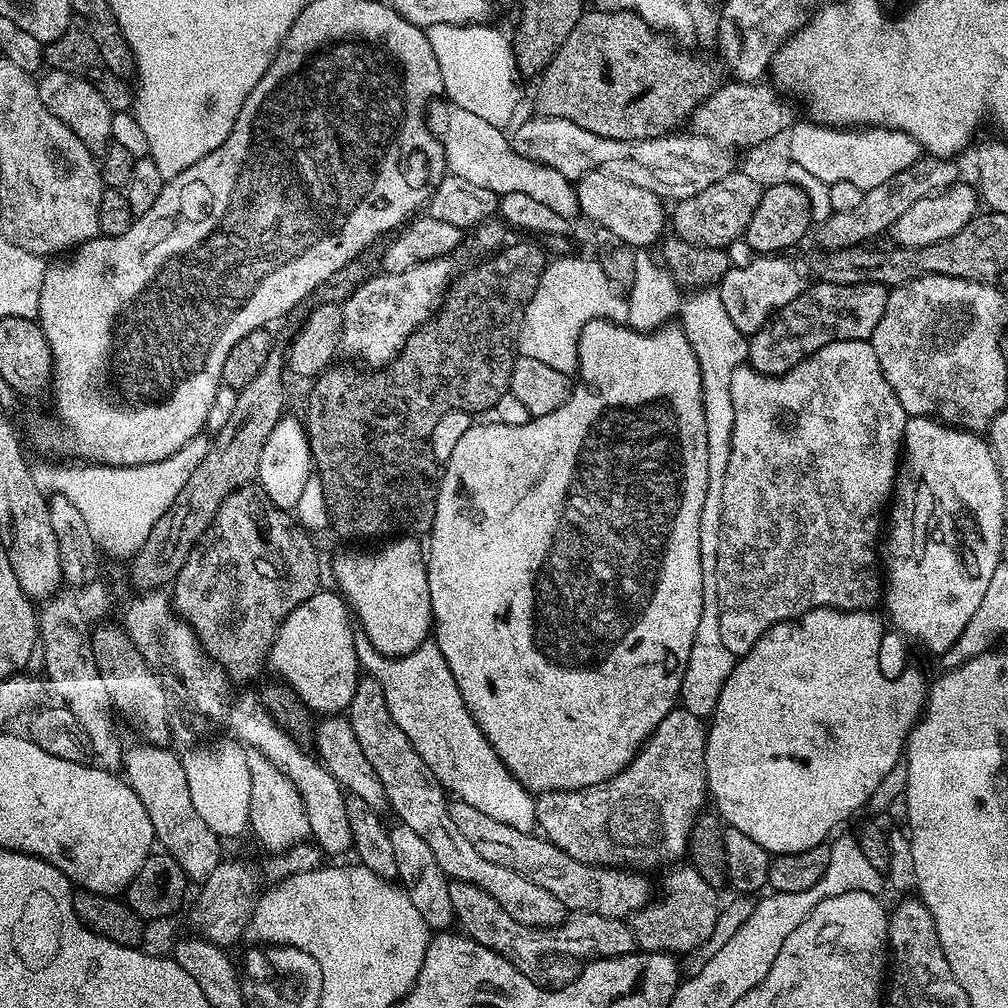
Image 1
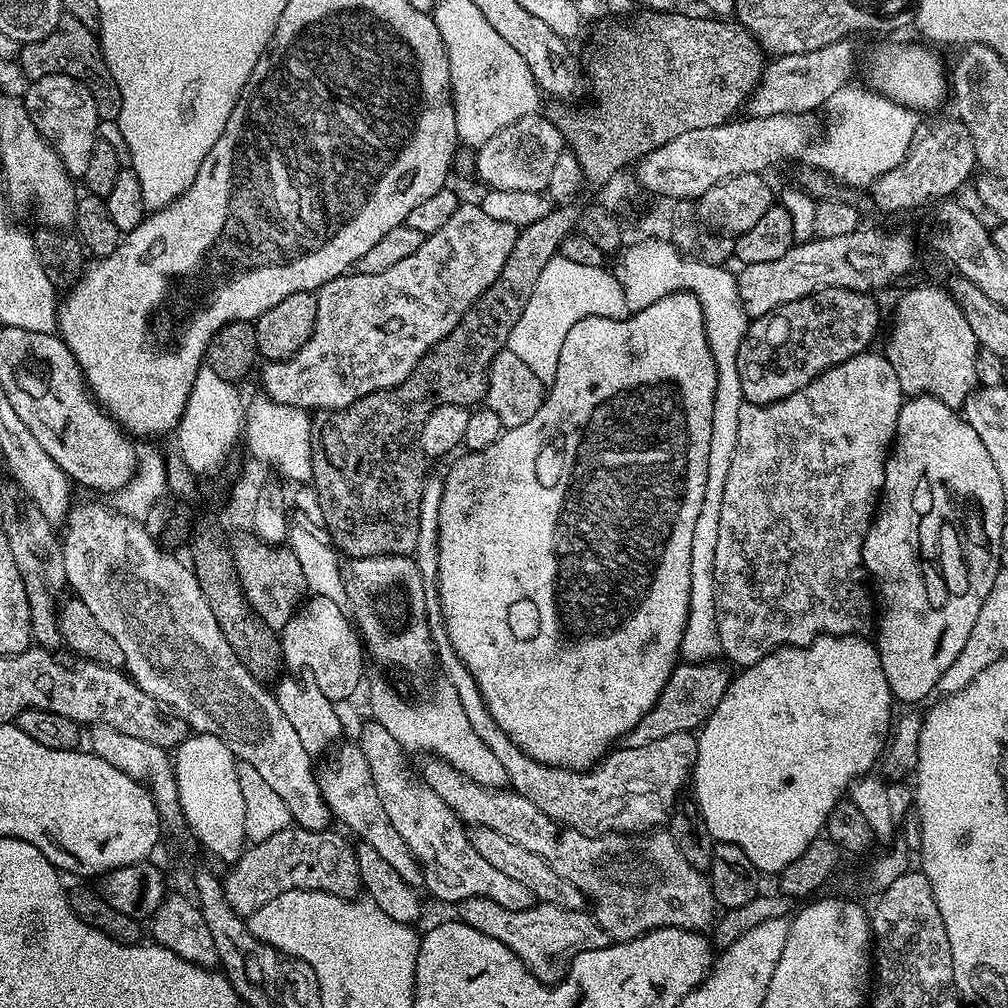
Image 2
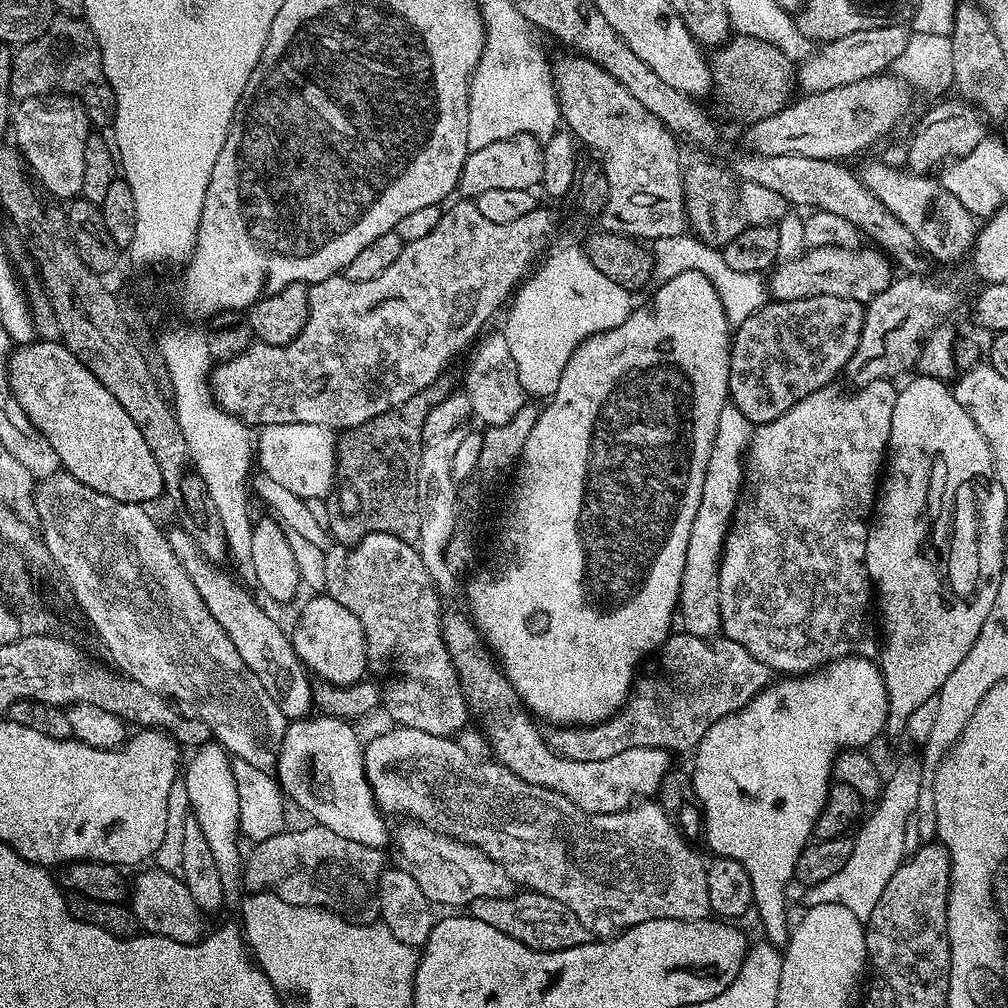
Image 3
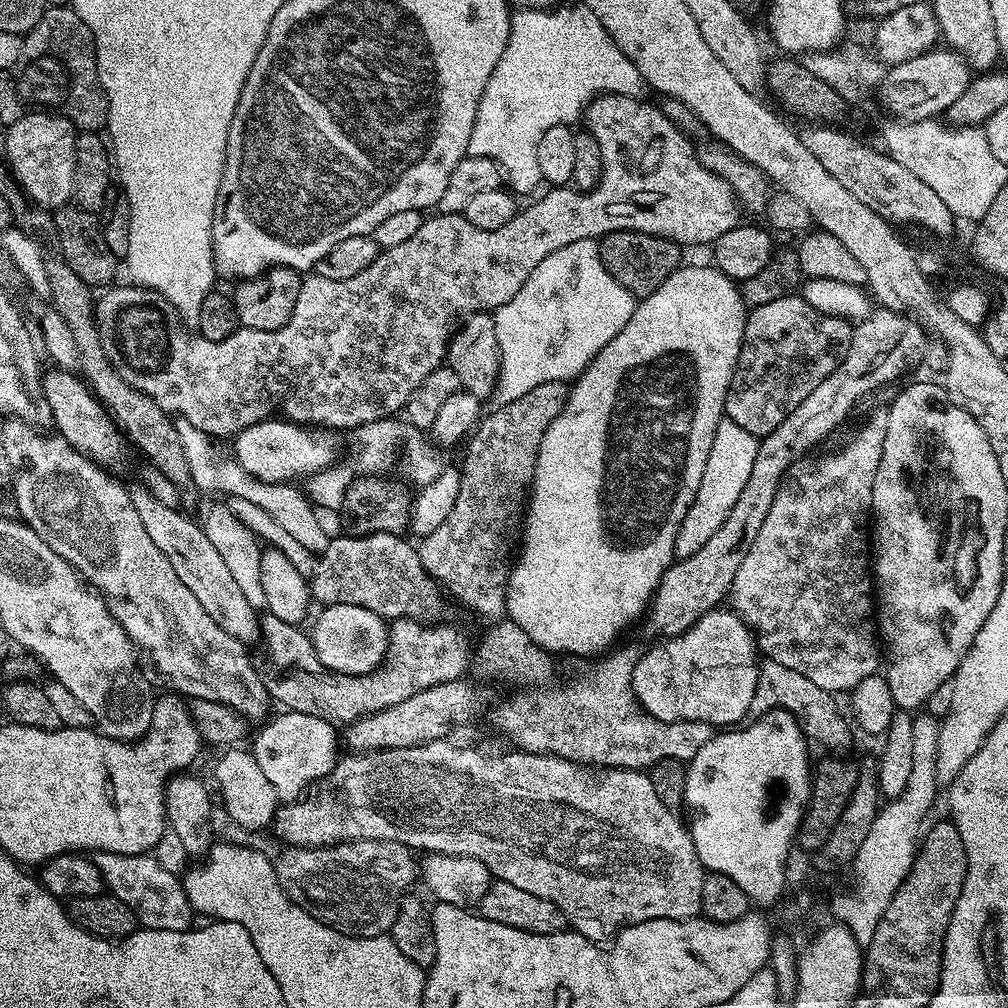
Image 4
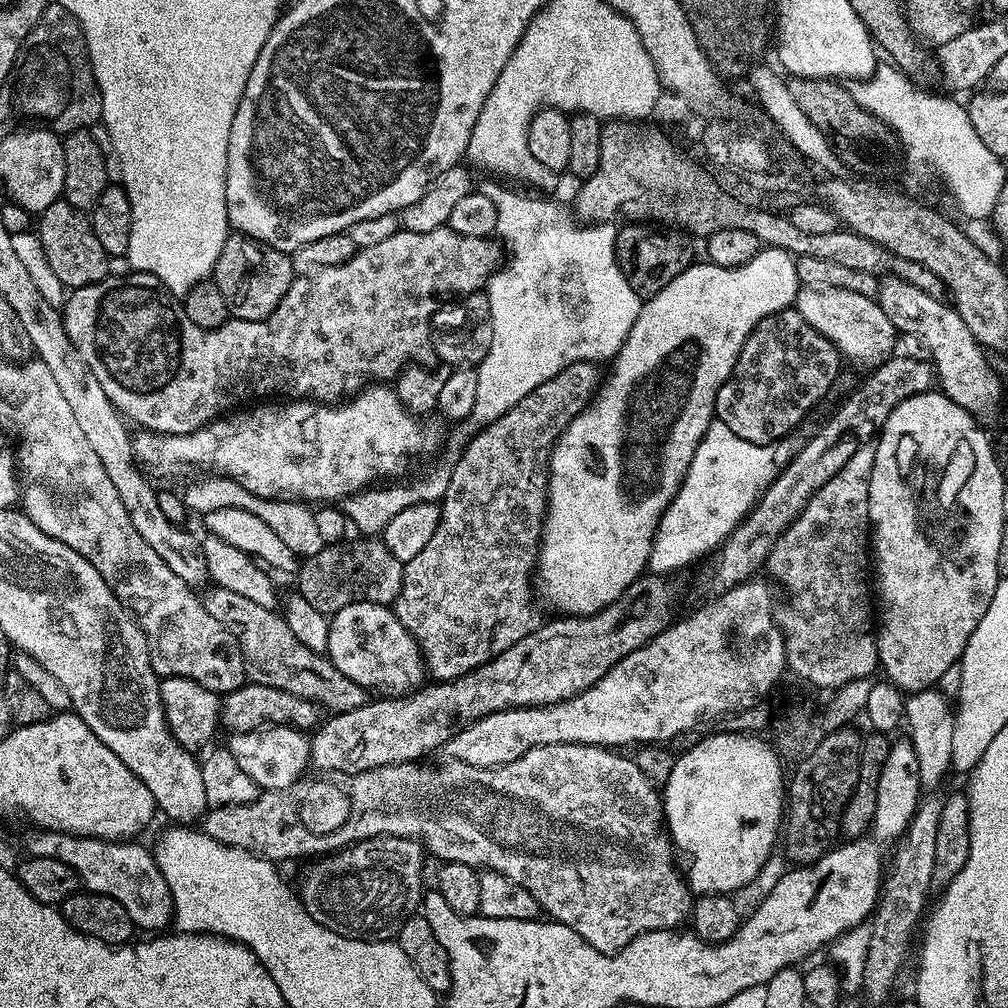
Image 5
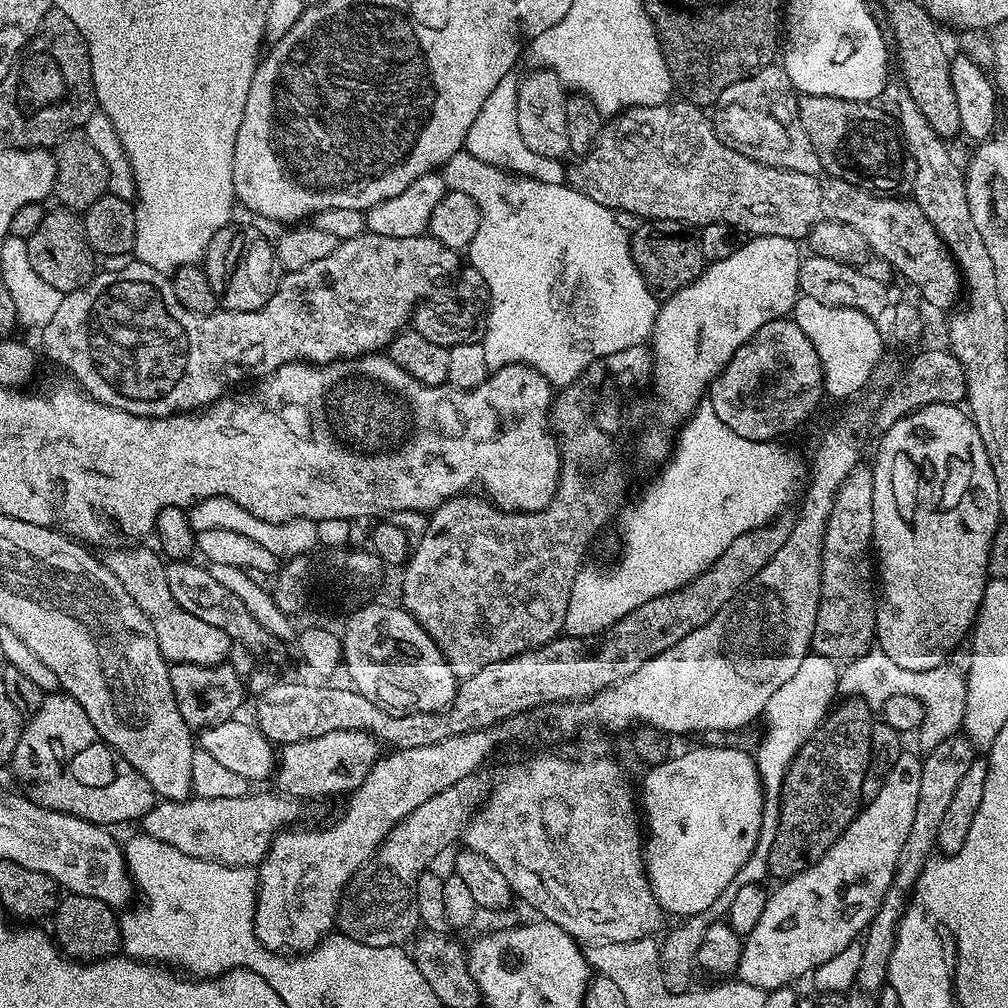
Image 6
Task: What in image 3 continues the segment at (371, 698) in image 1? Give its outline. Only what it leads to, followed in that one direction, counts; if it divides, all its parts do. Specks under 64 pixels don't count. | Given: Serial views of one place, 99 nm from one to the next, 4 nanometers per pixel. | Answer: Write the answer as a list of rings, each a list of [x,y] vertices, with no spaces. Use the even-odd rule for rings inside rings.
[[[404,822],[400,829],[395,829],[394,844],[400,847],[400,856],[403,867],[418,882],[422,894],[434,906],[440,904],[460,904],[466,906],[474,902],[474,898],[506,898],[513,895],[514,885],[506,874],[506,870],[500,864],[495,864],[489,856],[482,854],[473,844],[463,844],[461,840],[455,840],[452,836],[446,836],[443,832],[429,828],[427,824],[419,822]]]

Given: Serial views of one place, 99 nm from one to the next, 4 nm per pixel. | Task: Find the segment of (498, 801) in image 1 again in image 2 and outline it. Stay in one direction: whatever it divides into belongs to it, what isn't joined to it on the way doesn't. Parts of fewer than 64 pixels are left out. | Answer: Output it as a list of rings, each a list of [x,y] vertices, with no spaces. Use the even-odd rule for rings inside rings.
[[[376,680],[368,688],[368,704],[372,707],[371,719],[381,724],[409,753],[428,752],[429,757],[442,760],[463,776],[469,776],[487,788],[502,788],[508,784],[508,775],[498,762],[494,750],[478,738],[474,726],[470,726],[470,718],[466,718],[466,710],[458,698],[455,689],[447,682],[429,700],[403,700],[384,680]]]

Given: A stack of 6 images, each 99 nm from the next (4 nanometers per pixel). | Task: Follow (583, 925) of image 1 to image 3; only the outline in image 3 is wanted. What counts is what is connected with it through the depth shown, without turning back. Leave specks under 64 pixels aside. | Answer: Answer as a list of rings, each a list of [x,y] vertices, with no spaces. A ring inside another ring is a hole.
[[[527,890],[517,891],[506,898],[474,898],[474,902],[466,905],[467,915],[478,918],[478,922],[487,922],[494,930],[502,930],[502,934],[510,934],[510,938],[518,938],[526,946],[539,952],[557,952],[570,946],[587,944],[590,933],[582,922],[562,902],[550,898],[541,892]]]

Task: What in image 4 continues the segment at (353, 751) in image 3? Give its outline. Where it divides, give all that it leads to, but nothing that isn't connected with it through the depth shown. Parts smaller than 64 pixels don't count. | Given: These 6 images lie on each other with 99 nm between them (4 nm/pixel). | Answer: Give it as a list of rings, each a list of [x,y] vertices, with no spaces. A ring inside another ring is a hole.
[[[287,710],[279,714],[281,716],[273,715],[263,725],[265,728],[257,734],[256,741],[250,744],[250,751],[252,757],[258,762],[258,766],[266,774],[267,780],[273,784],[281,801],[291,802],[309,787],[308,780],[319,782],[332,772],[338,759],[335,732],[337,729],[333,721],[321,715]]]

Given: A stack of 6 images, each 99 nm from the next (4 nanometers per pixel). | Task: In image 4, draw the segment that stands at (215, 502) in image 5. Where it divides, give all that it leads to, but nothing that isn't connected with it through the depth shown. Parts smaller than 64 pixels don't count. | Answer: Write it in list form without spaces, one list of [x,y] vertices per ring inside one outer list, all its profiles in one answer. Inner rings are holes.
[[[175,417],[174,422],[178,438],[181,439],[182,450],[185,451],[186,462],[189,463],[192,485],[196,490],[200,489],[212,494],[224,493],[224,496],[243,498],[257,504],[257,506],[262,507],[262,510],[266,510],[300,545],[305,546],[315,554],[324,552],[329,538],[320,525],[317,525],[314,504],[299,487],[296,489],[295,485],[288,482],[282,484],[267,483],[258,479],[241,468],[235,460],[230,458],[224,460],[223,456],[218,454],[215,446],[212,445],[215,444],[213,439],[204,431],[198,430],[196,426],[187,422],[186,418]]]

